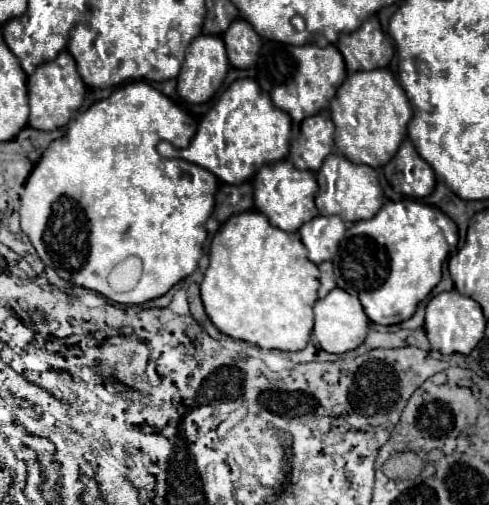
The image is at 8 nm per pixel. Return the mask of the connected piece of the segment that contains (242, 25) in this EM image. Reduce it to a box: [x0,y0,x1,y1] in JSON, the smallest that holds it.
[222,19,262,69]

